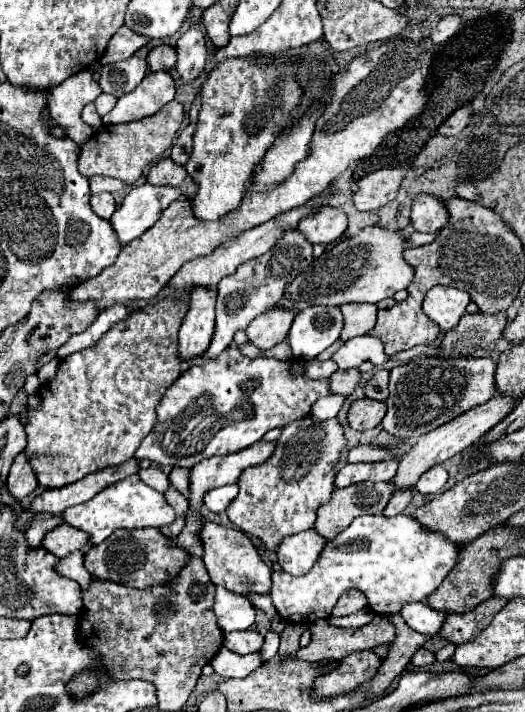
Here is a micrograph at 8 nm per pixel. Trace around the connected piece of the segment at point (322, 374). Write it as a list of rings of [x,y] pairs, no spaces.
[[[308,360],[306,362],[306,376],[308,378],[330,378],[334,372],[336,372],[336,362],[334,360],[326,360],[326,362],[320,362],[320,360]]]

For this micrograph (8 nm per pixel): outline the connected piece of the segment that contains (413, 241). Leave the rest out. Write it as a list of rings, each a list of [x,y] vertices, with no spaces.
[[[412,232],[412,234],[408,234],[406,238],[408,238],[408,244],[410,244],[410,246],[422,246],[422,244],[428,244],[428,242],[436,240],[436,236],[438,236],[438,234],[420,234],[420,232]]]

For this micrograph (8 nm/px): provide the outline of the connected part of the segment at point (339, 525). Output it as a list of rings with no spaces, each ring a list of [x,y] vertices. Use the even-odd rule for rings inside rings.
[[[364,482],[334,490],[332,500],[318,508],[316,530],[324,538],[334,538],[354,518],[362,514],[382,514],[392,498],[392,486],[388,482]]]

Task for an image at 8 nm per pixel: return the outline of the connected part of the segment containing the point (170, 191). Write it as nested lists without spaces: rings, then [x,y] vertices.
[[[150,182],[134,186],[110,218],[120,244],[124,246],[132,238],[138,238],[152,228],[152,224],[160,218],[160,210],[180,196],[182,190],[176,190],[176,186],[152,186]]]

